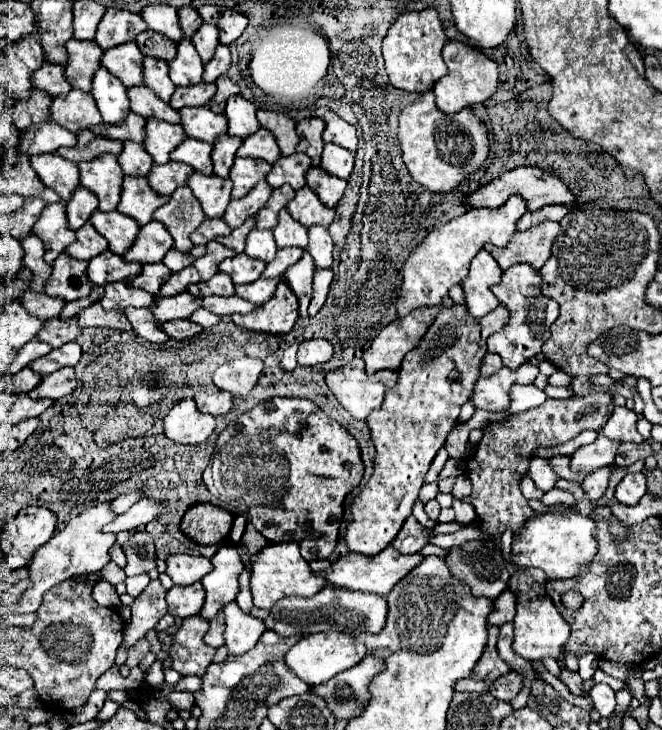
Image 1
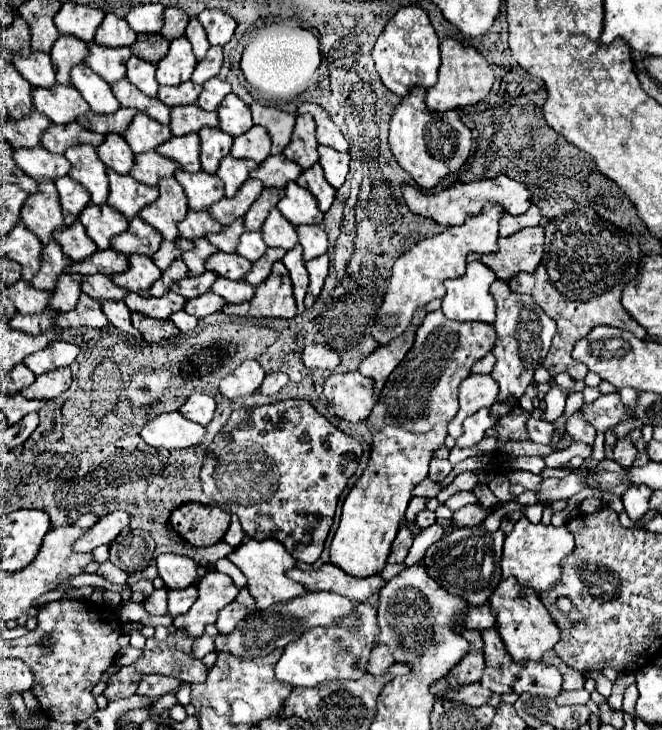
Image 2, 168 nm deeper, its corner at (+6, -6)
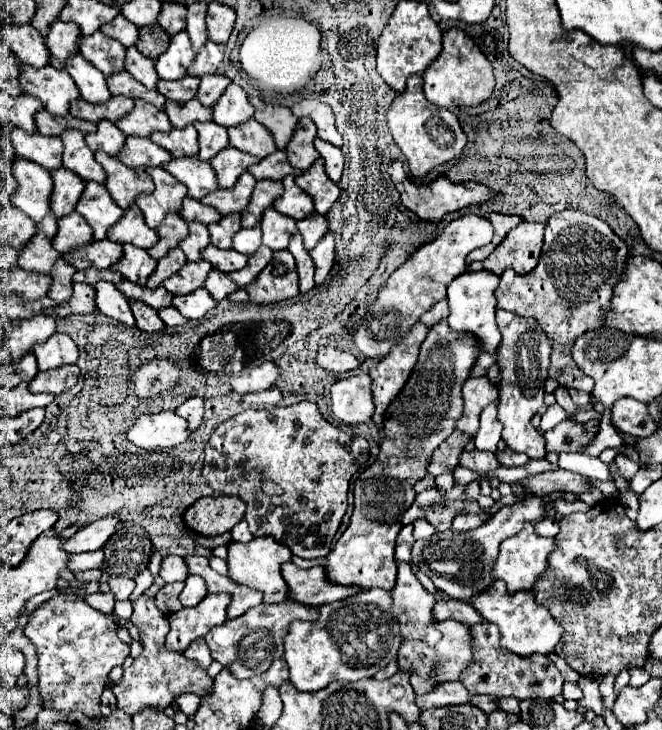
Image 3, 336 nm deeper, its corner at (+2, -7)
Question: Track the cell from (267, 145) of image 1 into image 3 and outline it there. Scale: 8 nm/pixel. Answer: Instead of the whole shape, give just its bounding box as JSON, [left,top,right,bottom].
[228,119,276,159]

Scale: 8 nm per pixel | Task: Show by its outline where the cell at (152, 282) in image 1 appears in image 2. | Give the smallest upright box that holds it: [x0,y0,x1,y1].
[112,254,162,296]

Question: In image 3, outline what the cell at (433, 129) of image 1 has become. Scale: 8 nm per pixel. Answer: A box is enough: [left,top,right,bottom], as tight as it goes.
[386,75,466,177]

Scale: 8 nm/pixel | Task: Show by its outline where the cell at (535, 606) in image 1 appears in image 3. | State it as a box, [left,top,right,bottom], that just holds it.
[472,581,562,657]

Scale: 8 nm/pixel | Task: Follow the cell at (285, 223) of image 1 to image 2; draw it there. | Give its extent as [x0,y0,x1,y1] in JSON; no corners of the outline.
[262,208,298,250]

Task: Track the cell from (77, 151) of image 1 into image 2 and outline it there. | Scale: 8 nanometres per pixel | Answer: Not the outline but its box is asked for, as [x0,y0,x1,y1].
[40,122,104,154]

